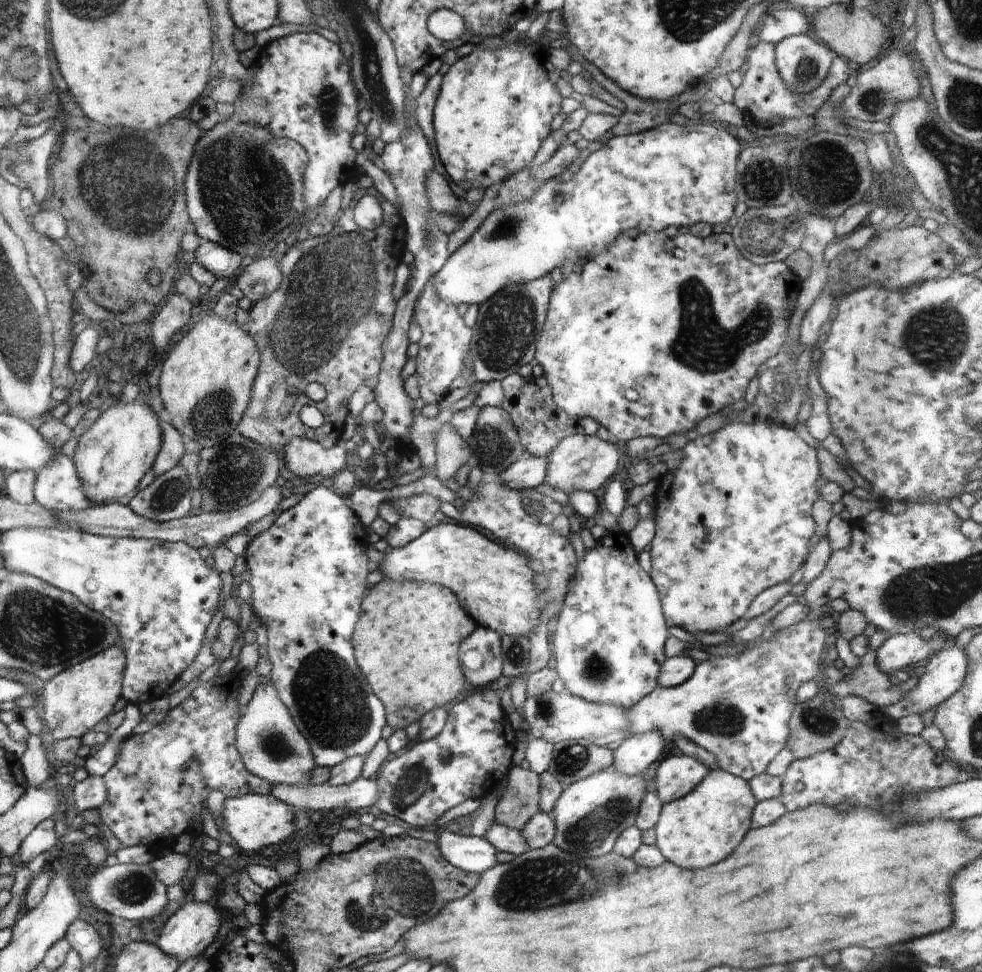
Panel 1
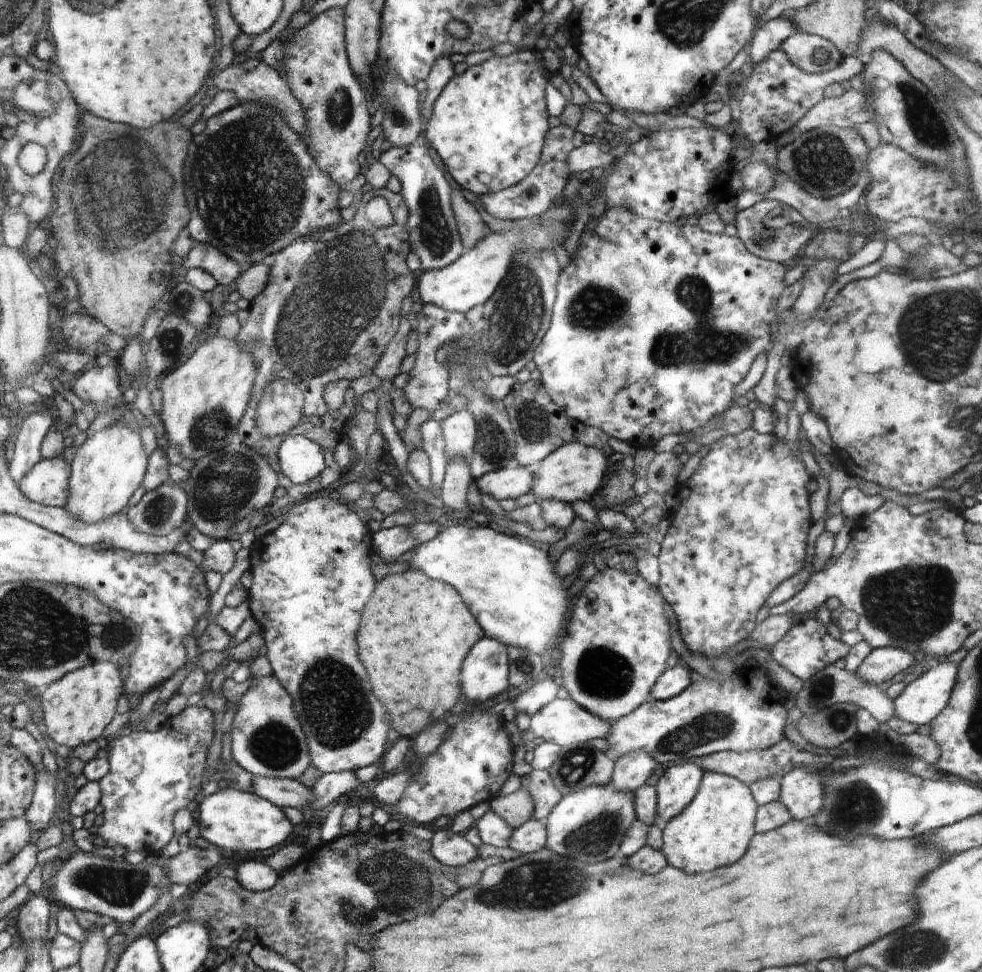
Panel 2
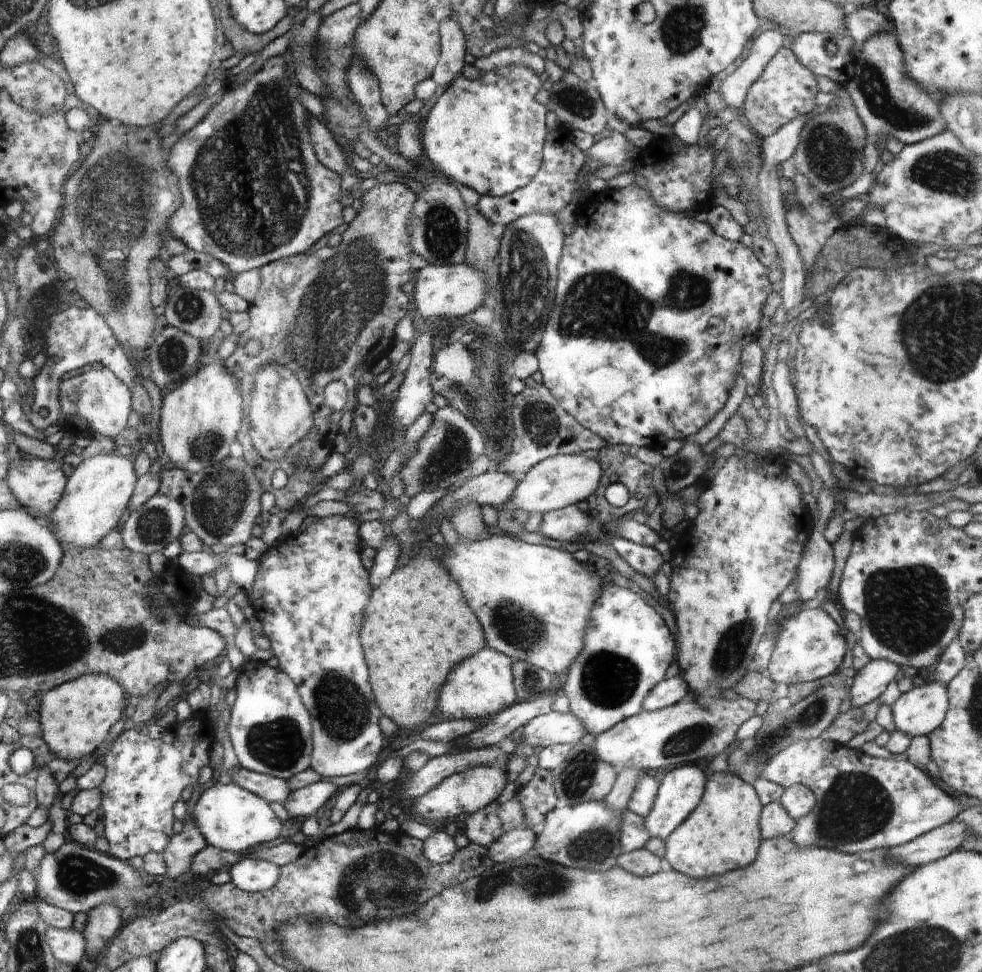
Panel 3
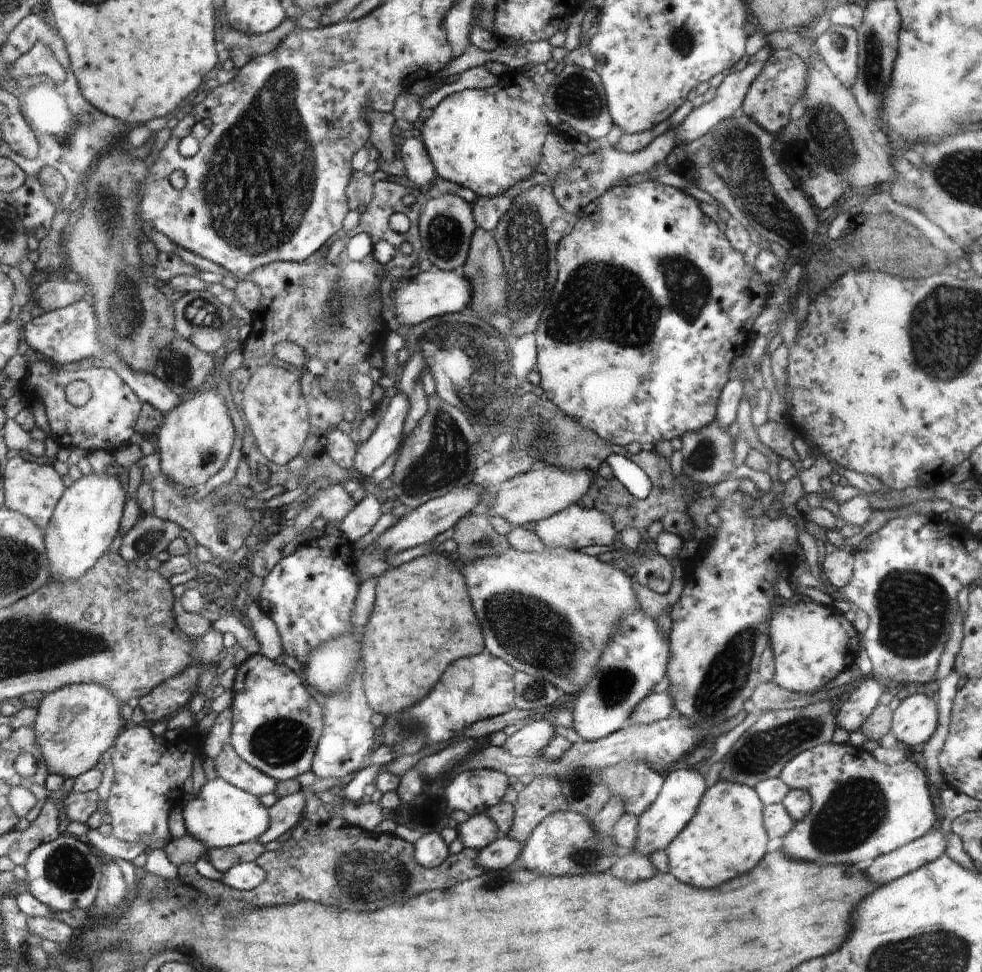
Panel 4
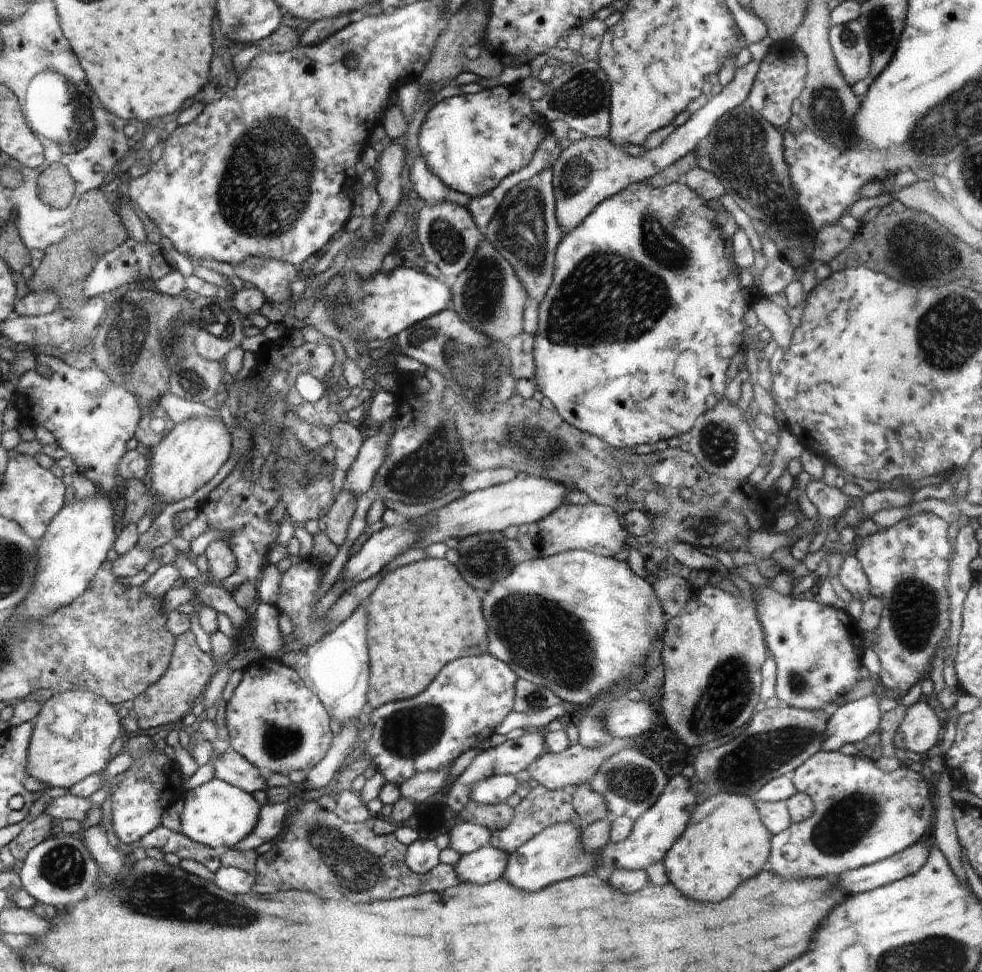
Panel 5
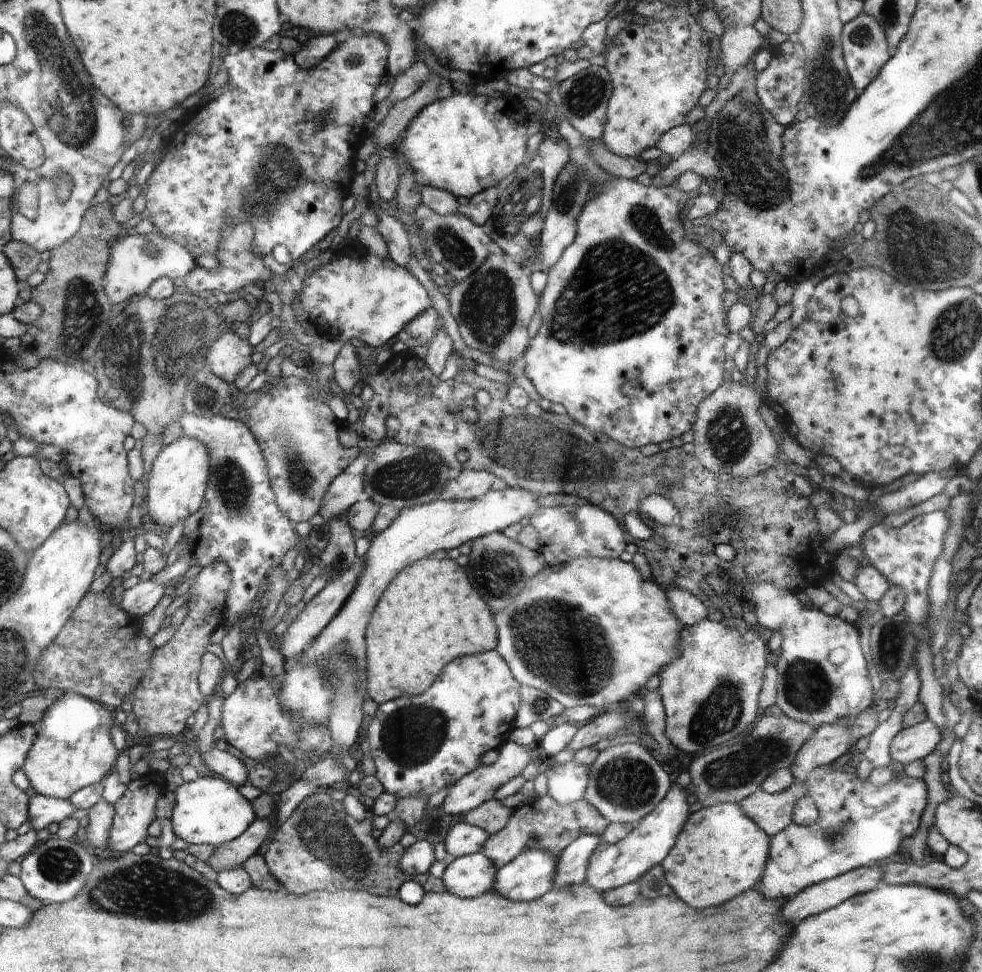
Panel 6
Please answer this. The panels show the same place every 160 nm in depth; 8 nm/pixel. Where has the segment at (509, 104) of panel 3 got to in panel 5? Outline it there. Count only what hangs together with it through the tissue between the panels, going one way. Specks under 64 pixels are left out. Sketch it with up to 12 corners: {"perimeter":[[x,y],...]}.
{"perimeter":[[518,84],[440,100],[419,155],[482,196],[528,166],[549,123]]}

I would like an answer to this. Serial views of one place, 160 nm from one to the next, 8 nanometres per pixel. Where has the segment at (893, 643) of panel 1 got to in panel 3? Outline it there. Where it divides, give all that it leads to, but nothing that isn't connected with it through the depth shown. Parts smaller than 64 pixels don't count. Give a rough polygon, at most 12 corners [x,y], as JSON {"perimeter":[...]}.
{"perimeter":[[870,661],[848,681],[851,706],[878,699],[905,672]]}

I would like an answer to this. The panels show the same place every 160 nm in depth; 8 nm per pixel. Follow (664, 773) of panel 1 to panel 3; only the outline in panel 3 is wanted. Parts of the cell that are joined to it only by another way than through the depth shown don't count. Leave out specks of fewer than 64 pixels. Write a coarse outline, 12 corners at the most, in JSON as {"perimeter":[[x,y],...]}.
{"perimeter":[[695,763],[670,770],[644,818],[666,840],[700,804],[707,778]]}

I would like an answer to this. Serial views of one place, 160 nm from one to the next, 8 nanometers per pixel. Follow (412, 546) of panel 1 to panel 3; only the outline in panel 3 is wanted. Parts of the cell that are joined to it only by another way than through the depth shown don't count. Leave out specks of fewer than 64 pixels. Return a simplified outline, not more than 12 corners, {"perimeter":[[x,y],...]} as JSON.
{"perimeter":[[506,533],[445,569],[486,647],[566,675],[605,587]]}

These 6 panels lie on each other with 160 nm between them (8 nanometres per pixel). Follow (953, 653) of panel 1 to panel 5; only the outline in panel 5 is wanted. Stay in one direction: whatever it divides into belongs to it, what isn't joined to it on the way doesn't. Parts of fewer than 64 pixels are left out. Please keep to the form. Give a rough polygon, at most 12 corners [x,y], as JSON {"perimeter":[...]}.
{"perimeter":[[928,702],[907,713],[895,748],[925,756],[943,725]]}

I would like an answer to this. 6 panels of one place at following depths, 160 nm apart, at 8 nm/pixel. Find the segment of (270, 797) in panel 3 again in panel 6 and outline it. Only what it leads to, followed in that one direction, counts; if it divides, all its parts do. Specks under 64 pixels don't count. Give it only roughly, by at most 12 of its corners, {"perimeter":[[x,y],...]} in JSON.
{"perimeter":[[214,744],[201,753],[216,776],[237,784],[248,779],[244,763]]}

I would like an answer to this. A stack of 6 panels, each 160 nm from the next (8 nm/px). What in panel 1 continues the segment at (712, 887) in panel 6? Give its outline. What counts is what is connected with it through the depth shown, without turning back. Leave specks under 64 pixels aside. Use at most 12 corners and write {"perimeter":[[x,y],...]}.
{"perimeter":[[710,769],[663,804],[653,828],[666,860],[698,870],[751,829],[749,781]]}

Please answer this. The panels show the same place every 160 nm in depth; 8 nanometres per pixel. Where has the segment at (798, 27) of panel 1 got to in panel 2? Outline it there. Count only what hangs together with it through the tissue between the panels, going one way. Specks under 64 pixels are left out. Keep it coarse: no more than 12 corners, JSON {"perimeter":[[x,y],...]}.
{"perimeter":[[788,15],[760,24],[746,48],[750,69],[780,49],[796,26]]}

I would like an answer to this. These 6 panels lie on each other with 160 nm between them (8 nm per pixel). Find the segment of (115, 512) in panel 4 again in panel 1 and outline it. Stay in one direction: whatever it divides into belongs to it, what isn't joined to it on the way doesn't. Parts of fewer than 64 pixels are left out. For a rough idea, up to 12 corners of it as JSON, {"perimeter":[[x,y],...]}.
{"perimeter":[[119,400],[72,457],[93,505],[134,498],[162,435],[149,404]]}

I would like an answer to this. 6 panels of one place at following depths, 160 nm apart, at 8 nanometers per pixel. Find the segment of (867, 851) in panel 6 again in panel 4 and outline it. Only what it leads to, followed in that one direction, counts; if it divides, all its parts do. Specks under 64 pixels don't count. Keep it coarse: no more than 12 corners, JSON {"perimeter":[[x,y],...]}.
{"perimeter":[[830,741],[778,778],[788,859],[866,866],[939,819],[926,772]]}

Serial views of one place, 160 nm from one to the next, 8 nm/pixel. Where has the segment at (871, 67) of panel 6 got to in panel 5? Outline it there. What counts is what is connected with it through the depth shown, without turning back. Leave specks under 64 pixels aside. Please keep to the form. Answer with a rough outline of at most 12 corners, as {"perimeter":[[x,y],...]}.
{"perimeter":[[857,20],[829,39],[846,82],[866,80],[871,52]]}

